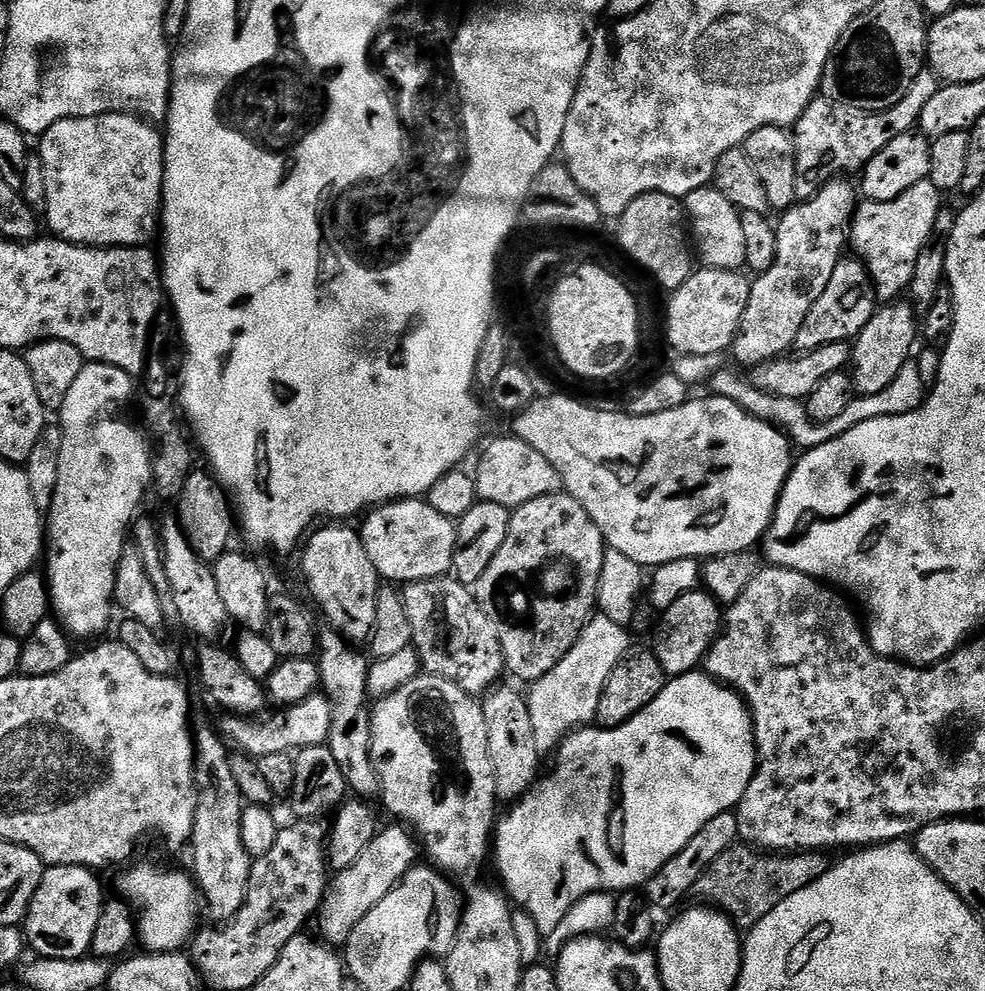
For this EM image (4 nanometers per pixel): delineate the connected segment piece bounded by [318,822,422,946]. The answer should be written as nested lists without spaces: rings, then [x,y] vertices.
[[[392,822],[389,828],[381,827],[374,842],[370,842],[370,846],[362,850],[362,855],[352,865],[339,869],[331,877],[318,913],[319,935],[323,943],[329,946],[347,945],[350,934],[354,934],[354,926],[358,926],[358,922],[362,922],[362,918],[370,914],[373,906],[382,902],[382,898],[386,898],[390,890],[404,881],[404,876],[410,869],[417,867],[419,860],[416,859],[420,852],[422,856],[417,837],[403,823]]]

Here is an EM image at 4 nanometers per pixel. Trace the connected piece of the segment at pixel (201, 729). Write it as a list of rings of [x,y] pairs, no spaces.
[[[200,720],[197,724],[195,721],[191,729],[194,749],[192,766],[194,807],[190,841],[190,849],[192,848],[190,872],[196,881],[199,895],[206,905],[206,912],[209,912],[216,922],[227,922],[234,918],[234,914],[238,914],[238,910],[242,910],[254,859],[246,850],[240,833],[246,801],[244,795],[238,790],[238,782],[234,782],[232,756],[230,751],[228,752],[229,745],[218,731],[217,725],[215,728],[210,721]]]

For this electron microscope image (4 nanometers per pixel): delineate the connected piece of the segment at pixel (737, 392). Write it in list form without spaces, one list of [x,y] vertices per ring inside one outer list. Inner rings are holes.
[[[914,362],[902,366],[902,371],[898,373],[898,378],[894,378],[894,382],[890,382],[890,386],[886,386],[886,390],[882,390],[878,394],[870,394],[869,396],[857,395],[850,402],[850,406],[846,406],[845,412],[838,414],[838,418],[832,418],[823,422],[816,420],[810,414],[805,401],[795,400],[794,398],[782,398],[778,394],[763,392],[749,379],[744,377],[743,380],[738,373],[731,372],[728,366],[721,367],[719,372],[712,375],[710,387],[712,387],[710,389],[711,395],[726,398],[730,402],[734,402],[742,410],[746,410],[746,414],[750,414],[767,424],[776,425],[777,428],[786,433],[789,441],[800,450],[822,446],[834,438],[846,434],[846,430],[854,430],[854,426],[862,426],[862,422],[870,422],[874,418],[910,414],[914,410],[921,408],[926,399],[926,386],[922,382],[918,366]]]

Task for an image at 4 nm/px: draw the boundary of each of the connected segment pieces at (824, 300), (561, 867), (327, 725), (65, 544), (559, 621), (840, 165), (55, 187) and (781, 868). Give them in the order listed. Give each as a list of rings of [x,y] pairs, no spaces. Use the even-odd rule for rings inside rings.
[[[842,258],[838,266],[834,266],[834,274],[826,286],[826,294],[822,294],[822,298],[818,298],[814,306],[810,306],[810,314],[806,314],[802,330],[798,330],[798,338],[794,345],[797,353],[813,352],[834,342],[845,342],[857,330],[864,328],[866,322],[870,322],[870,318],[874,318],[878,307],[876,287],[868,277],[863,262],[859,258],[848,259]]]
[[[695,670],[683,676],[671,677],[665,684],[662,694],[658,694],[658,698],[654,698],[654,702],[650,702],[646,710],[642,710],[622,726],[617,728],[585,726],[570,733],[560,743],[559,756],[560,761],[557,762],[556,769],[548,777],[545,775],[532,791],[515,801],[509,807],[512,809],[505,816],[503,813],[499,817],[494,829],[494,860],[496,856],[496,868],[504,879],[503,891],[510,897],[513,905],[535,916],[538,930],[542,934],[558,930],[558,922],[562,922],[562,918],[570,914],[570,906],[577,904],[583,896],[589,896],[595,892],[619,894],[647,885],[649,878],[658,870],[662,870],[662,866],[666,866],[666,862],[670,862],[674,854],[681,852],[686,842],[690,842],[690,838],[694,838],[694,834],[698,834],[698,830],[702,830],[702,826],[706,826],[710,818],[718,818],[718,814],[733,811],[739,805],[750,782],[756,777],[758,763],[756,731],[752,729],[752,714],[744,697],[735,688],[720,683],[704,670]]]
[[[323,694],[310,695],[301,704],[291,705],[285,712],[288,713],[278,717],[273,724],[256,724],[260,722],[252,718],[241,718],[235,714],[229,715],[224,728],[222,724],[223,735],[233,745],[236,743],[240,747],[237,749],[243,755],[253,758],[259,758],[266,754],[282,754],[301,748],[314,748],[327,741],[332,729],[332,704],[327,696]]]
[[[95,362],[85,363],[82,374],[74,381],[66,402],[58,413],[62,433],[60,477],[50,511],[46,516],[46,579],[50,608],[69,637],[96,636],[108,628],[114,611],[115,580],[119,562],[126,549],[136,511],[144,500],[144,491],[152,483],[152,452],[149,441],[122,417],[132,400],[133,377],[121,368]]]
[[[563,490],[551,492],[549,496],[542,498],[534,498],[534,502],[526,502],[521,508],[512,512],[510,530],[506,534],[506,542],[502,542],[502,550],[498,550],[498,554],[494,554],[494,562],[490,562],[490,566],[486,566],[486,574],[482,574],[482,578],[474,586],[475,599],[478,601],[479,607],[480,604],[484,607],[484,612],[488,615],[489,622],[492,623],[489,624],[491,631],[495,632],[500,639],[502,663],[509,673],[513,672],[520,680],[535,682],[541,680],[546,674],[550,674],[550,670],[554,670],[554,666],[558,666],[558,662],[562,662],[562,658],[566,658],[570,646],[574,646],[578,634],[597,611],[599,578],[602,574],[605,551],[604,535],[598,530],[594,518],[590,518],[590,514],[586,514],[582,502],[578,502],[576,497],[569,496]]]
[[[931,70],[922,71],[918,74],[918,78],[914,78],[914,86],[910,86],[906,98],[902,98],[902,102],[898,102],[898,106],[885,112],[869,112],[867,114],[858,114],[855,108],[847,108],[841,104],[830,104],[823,98],[811,100],[794,125],[796,157],[798,158],[797,201],[814,198],[825,184],[829,184],[832,180],[843,177],[845,174],[852,174],[848,172],[859,173],[872,161],[874,154],[878,154],[878,150],[890,146],[890,142],[894,142],[894,138],[913,131],[920,123],[922,110],[929,104],[930,98],[934,98],[934,94],[938,94],[941,86],[942,82]]]
[[[107,112],[94,118],[78,118],[54,122],[50,130],[39,137],[38,155],[42,158],[42,166],[46,170],[46,217],[55,235],[71,244],[83,244],[90,248],[139,248],[151,245],[152,235],[157,235],[162,224],[162,205],[164,202],[164,136],[156,133],[151,123],[132,115],[130,112]]]
[[[740,842],[727,848],[708,867],[706,874],[698,878],[694,892],[704,899],[701,901],[723,909],[732,917],[737,929],[750,930],[758,922],[762,922],[762,918],[766,918],[766,914],[770,914],[770,910],[774,910],[778,902],[786,902],[790,894],[798,894],[798,890],[822,878],[822,874],[826,874],[830,867],[830,860],[824,856],[827,855],[823,851],[762,854],[759,847]]]

